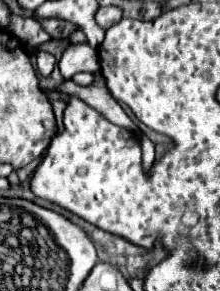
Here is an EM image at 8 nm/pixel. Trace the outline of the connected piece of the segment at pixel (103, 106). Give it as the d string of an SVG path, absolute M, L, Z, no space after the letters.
M97 71L95 73L99 77L99 83L95 81L93 87L79 87L75 85L73 81L65 81L59 91L67 93L67 95L75 95L75 97L81 97L87 105L91 105L93 109L97 109L99 113L103 113L111 123L119 125L119 127L125 127L129 131L135 129L135 123L125 115L125 111L121 109L121 105L109 97L109 89L107 89L107 83L103 79L103 75Z

